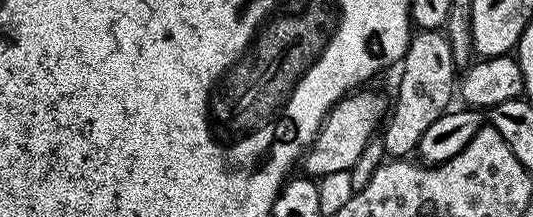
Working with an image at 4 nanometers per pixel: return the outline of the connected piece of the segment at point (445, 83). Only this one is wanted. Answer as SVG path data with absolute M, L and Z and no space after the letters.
M418 29L410 37L407 52L399 63L401 79L397 82L397 99L391 102L383 126L385 152L390 159L408 159L416 151L423 132L450 109L449 101L455 98L459 69L453 59L453 46L448 41L452 42L440 29Z

